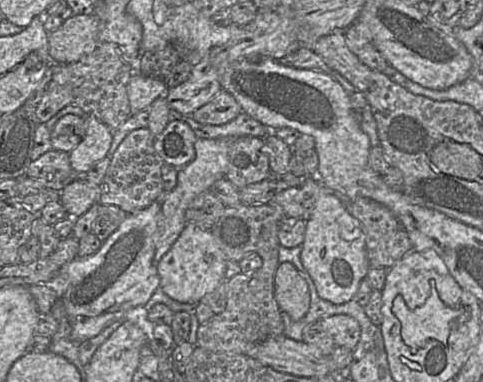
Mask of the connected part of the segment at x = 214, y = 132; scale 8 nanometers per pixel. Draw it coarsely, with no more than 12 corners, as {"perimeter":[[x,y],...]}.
{"perimeter":[[171,111],[170,120],[191,126],[198,138],[265,138],[274,129],[245,113],[222,125],[200,124]]}

